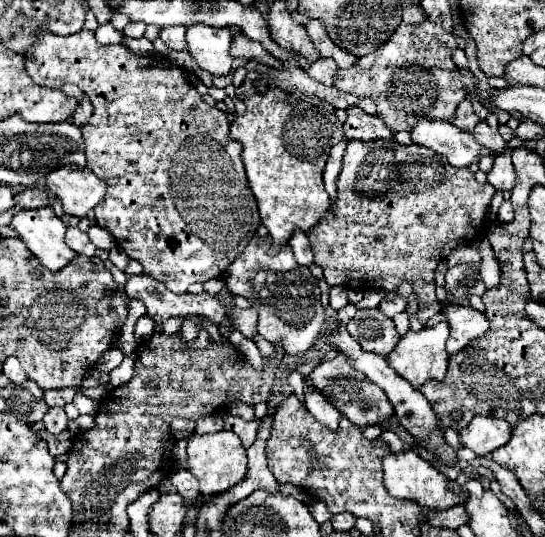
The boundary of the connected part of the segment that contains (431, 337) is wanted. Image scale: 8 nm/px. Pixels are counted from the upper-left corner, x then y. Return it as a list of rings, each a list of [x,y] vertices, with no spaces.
[[[438,322],[434,328],[422,328],[420,332],[410,330],[404,336],[400,336],[396,348],[388,354],[388,364],[402,378],[406,378],[414,388],[420,388],[430,378],[442,380],[446,376],[446,368],[448,368],[448,352],[444,348],[448,334],[450,334],[450,326],[446,322]]]

